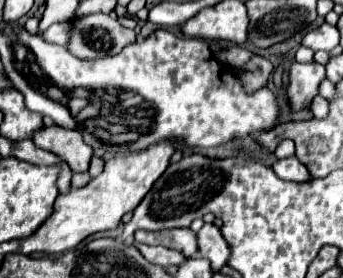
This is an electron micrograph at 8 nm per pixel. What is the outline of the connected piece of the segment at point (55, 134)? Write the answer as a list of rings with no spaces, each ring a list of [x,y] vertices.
[[[45,127],[37,131],[33,141],[45,149],[59,155],[73,173],[83,173],[89,169],[89,161],[93,157],[93,149],[83,143],[79,131],[63,129],[63,127]]]

